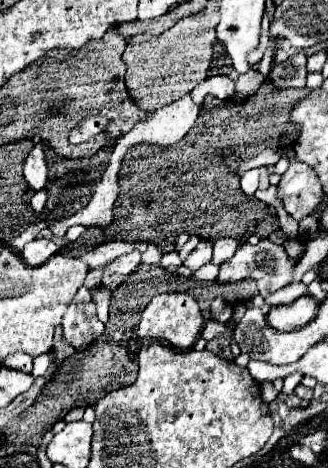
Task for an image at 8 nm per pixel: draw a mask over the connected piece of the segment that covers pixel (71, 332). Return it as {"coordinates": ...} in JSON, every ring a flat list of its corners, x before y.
{"coordinates":[[81,287,63,315,63,335,77,349,85,349,103,333,105,325,95,315,95,305,87,287]]}

